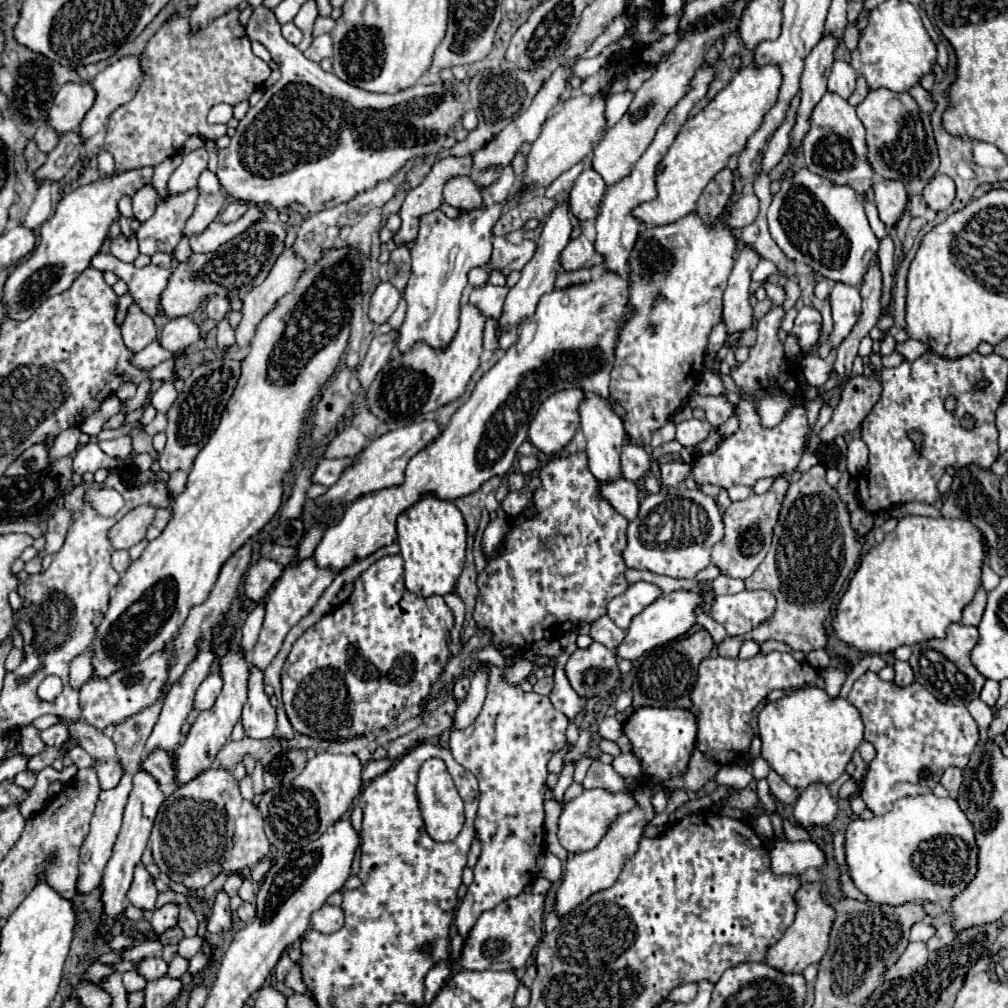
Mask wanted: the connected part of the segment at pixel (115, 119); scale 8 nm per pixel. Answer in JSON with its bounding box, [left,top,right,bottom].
[103,7,271,171]

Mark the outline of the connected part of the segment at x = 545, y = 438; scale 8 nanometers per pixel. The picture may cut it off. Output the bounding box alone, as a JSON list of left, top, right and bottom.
[529,389,583,455]

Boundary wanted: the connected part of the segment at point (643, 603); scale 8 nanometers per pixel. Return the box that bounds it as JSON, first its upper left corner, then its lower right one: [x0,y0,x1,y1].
[607,583,663,629]

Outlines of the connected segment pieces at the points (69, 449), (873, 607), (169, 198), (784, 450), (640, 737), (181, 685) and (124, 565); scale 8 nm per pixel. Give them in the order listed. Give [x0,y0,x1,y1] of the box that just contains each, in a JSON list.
[[49,427,81,459],[833,517,985,655],[137,187,199,253],[661,399,807,489],[623,707,697,781],[145,615,227,751],[111,551,131,574]]

